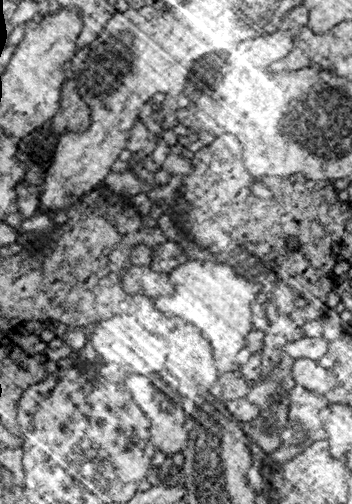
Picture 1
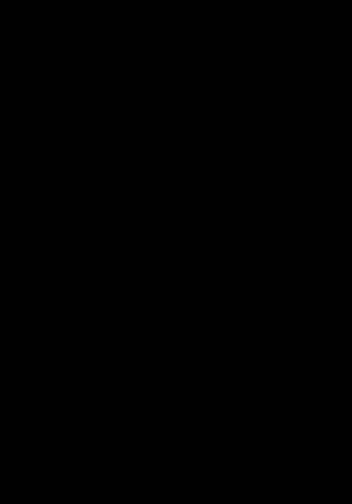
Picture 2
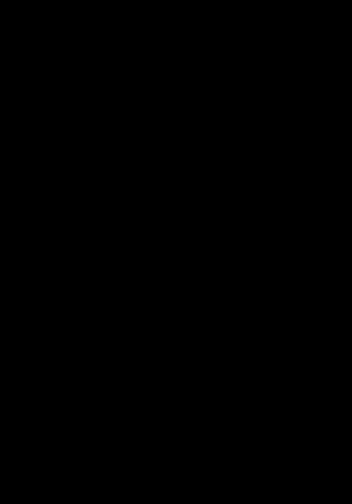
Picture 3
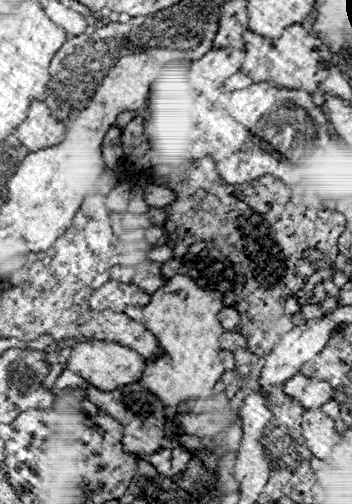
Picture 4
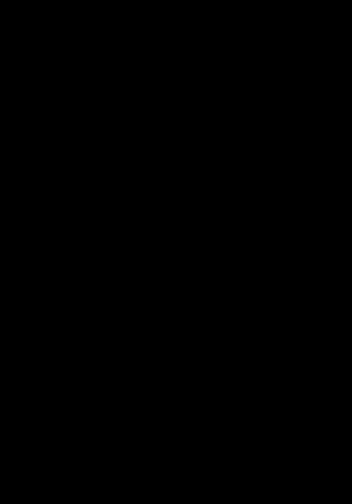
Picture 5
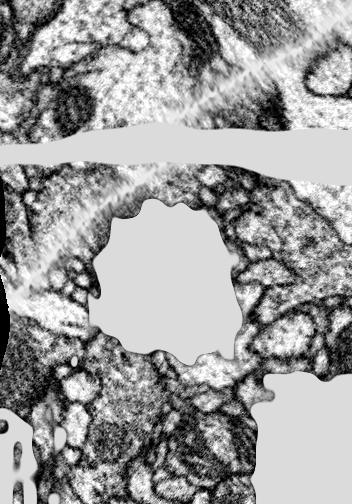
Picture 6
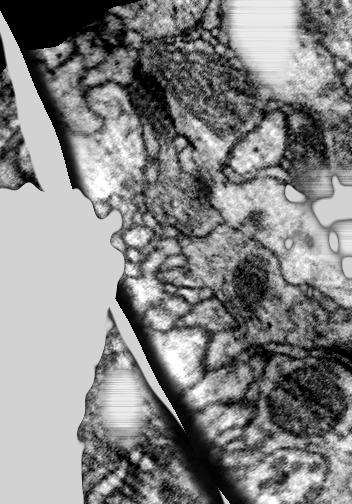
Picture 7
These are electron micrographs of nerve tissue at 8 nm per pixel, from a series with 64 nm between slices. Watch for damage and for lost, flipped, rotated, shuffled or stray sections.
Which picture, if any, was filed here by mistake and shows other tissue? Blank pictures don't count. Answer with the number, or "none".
none

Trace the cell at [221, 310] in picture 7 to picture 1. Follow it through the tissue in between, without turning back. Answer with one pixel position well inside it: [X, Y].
[141, 280]

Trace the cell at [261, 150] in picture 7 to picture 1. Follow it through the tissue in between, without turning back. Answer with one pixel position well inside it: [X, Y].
[74, 115]

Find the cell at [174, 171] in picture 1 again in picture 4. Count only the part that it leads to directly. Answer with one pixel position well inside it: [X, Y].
[161, 197]

